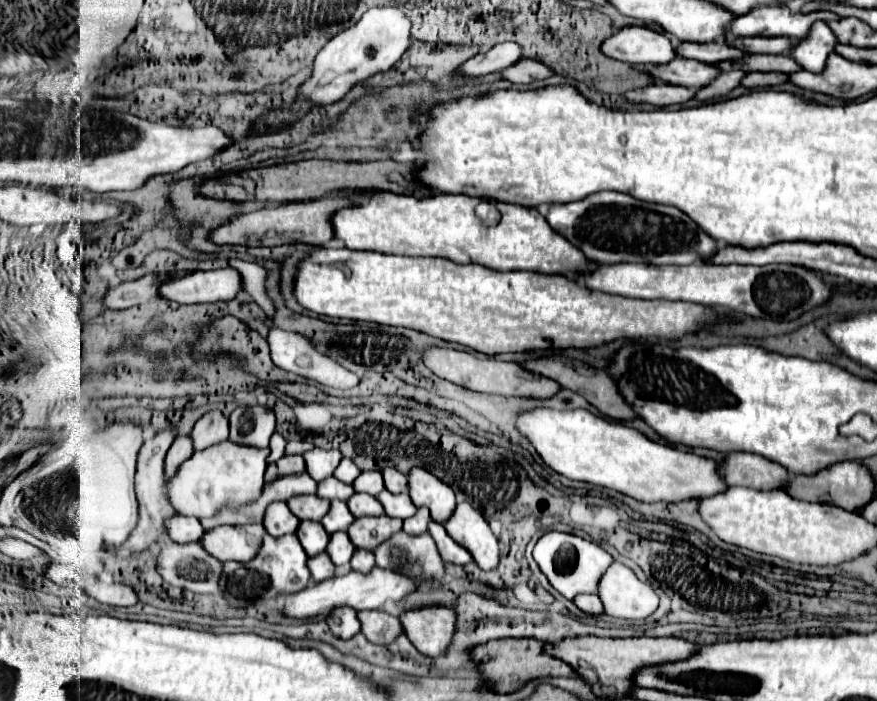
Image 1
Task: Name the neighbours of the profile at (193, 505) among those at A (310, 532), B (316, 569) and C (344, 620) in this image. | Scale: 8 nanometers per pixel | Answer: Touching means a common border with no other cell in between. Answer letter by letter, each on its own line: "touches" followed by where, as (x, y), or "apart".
A: apart
B: apart
C: apart

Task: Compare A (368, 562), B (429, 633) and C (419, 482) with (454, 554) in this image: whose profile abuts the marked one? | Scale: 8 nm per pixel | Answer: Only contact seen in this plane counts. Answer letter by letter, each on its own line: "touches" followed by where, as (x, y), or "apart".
A: apart
B: apart
C: touches (437, 522)

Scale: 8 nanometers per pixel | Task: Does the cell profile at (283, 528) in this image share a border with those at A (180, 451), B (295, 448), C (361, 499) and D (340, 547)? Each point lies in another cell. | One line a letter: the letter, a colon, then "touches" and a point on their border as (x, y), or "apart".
A: apart
B: apart
C: apart
D: apart

